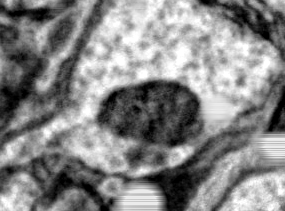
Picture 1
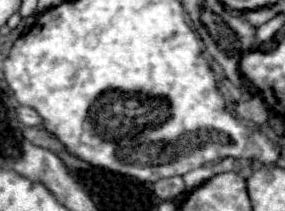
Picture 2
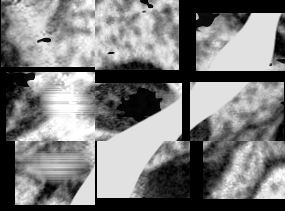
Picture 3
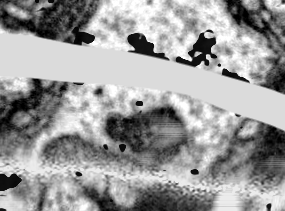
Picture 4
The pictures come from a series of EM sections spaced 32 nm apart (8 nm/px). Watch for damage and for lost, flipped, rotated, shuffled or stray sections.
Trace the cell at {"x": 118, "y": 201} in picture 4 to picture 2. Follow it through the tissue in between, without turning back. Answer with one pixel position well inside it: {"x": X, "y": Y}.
{"x": 169, "y": 189}

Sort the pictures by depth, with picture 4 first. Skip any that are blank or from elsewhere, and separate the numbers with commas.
4, 2, 1, 3

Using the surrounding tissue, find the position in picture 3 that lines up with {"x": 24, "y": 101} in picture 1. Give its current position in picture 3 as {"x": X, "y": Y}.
{"x": 20, "y": 99}

